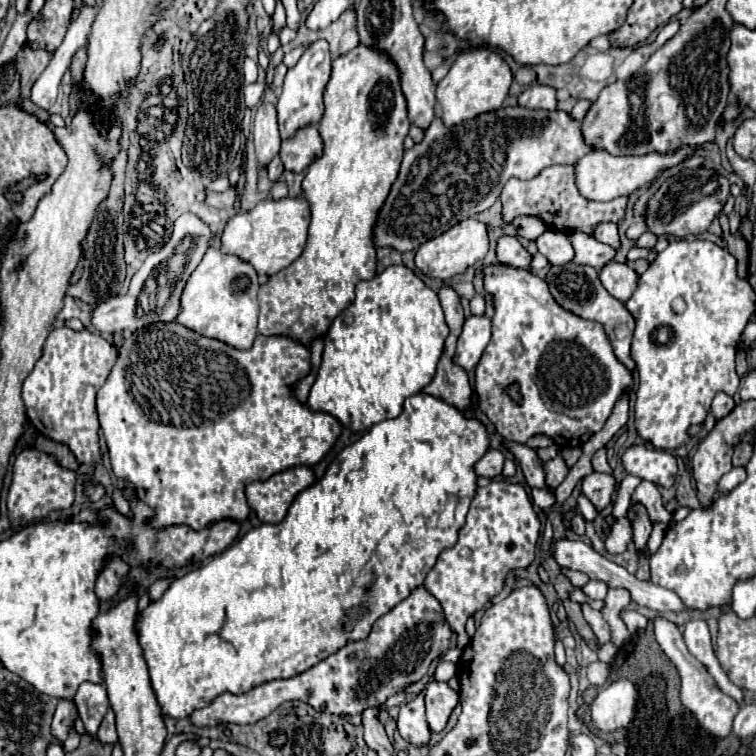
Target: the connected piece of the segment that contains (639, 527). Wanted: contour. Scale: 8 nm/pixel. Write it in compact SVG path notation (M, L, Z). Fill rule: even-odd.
M638 509L638 521L634 521L632 525L632 531L634 531L634 545L638 551L642 551L646 557L646 543L648 543L648 537L650 537L650 529L652 529L652 523L648 519L646 513L642 513L642 509Z

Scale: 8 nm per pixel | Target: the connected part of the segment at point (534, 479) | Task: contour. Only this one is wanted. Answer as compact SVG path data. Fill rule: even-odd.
M506 441L502 443L516 459L518 463L522 465L522 471L524 471L524 477L526 477L526 483L530 487L540 487L540 489L548 489L548 485L544 483L544 469L542 469L542 461L538 459L536 451L530 449L528 445L520 445L520 443L514 443L514 441Z

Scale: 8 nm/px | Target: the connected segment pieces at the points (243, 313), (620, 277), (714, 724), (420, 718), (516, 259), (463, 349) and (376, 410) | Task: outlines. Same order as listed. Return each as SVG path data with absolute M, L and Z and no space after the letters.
M210 247L204 255L204 259L200 261L200 265L192 271L190 279L186 281L186 287L182 291L180 297L180 313L176 317L176 321L208 339L218 339L230 347L236 349L250 349L250 345L254 343L258 329L256 329L256 321L258 321L258 277L254 267L248 261L242 261L238 255L226 255L216 247Z
M616 261L604 265L598 271L598 277L604 289L622 303L630 299L630 293L634 293L634 285L638 283L638 273L630 269L626 263L616 263Z
M656 619L654 621L654 631L656 631L656 641L660 645L660 649L666 653L666 657L676 665L678 673L680 673L680 701L684 705L686 711L692 713L692 717L698 721L698 725L702 729L706 729L710 735L718 737L718 739L724 739L732 733L732 721L740 709L740 705L724 695L718 687L716 687L716 681L710 673L706 673L704 665L688 651L686 643L684 643L684 637L682 633L678 631L678 627L672 623L672 621L666 621L666 619Z
M426 689L416 699L402 705L398 713L398 733L412 745L428 745L430 741L430 729L424 715L425 693Z
M502 235L498 239L496 257L498 257L498 263L518 267L518 269L528 269L528 263L530 263L530 253L520 245L518 237L512 237L512 235Z
M482 315L482 317L468 317L464 323L464 329L458 337L458 347L452 357L456 365L460 365L464 371L470 371L478 365L484 347L490 341L490 327L492 321Z
M402 265L388 267L370 281L360 281L356 285L356 299L345 312L334 319L324 337L322 365L310 389L308 407L330 413L352 431L366 431L380 421L396 419L402 413L404 399L420 393L432 381L444 339L448 337L448 325L438 295Z

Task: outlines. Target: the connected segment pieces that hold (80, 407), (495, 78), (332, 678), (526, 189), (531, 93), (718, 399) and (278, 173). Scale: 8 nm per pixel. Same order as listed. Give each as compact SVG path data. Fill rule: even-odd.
M68 327L52 329L42 347L42 357L36 361L22 385L22 399L30 423L46 437L66 443L78 463L100 461L98 447L98 415L96 397L70 397L72 393L96 393L116 361L118 353L112 343L88 329L72 331Z
M474 49L458 55L448 75L436 87L436 101L438 109L442 111L440 113L442 123L446 127L454 127L462 125L466 119L474 119L482 113L500 109L508 95L510 83L512 83L512 73L498 53L488 49Z
M418 587L406 601L398 603L390 613L382 615L364 641L342 647L338 653L330 655L328 659L296 677L266 681L242 695L224 693L210 701L206 707L194 709L188 719L196 727L216 727L230 723L248 725L268 717L278 705L292 699L304 701L324 713L358 715L370 705L384 705L390 695L422 679L428 673L430 663L448 649L450 635L452 631L442 617L442 607L438 605L438 601L434 601L434 597L430 597L424 587ZM360 655L364 655L362 661Z
M554 165L550 169L544 169L538 177L530 181L522 179L510 179L502 189L500 200L504 205L506 221L512 221L518 215L534 215L540 217L548 229L552 231L572 231L582 229L584 233L594 233L594 225L600 221L612 221L618 223L626 213L626 197L612 199L608 203L588 201L584 199L574 181L574 165Z
M532 85L518 97L518 105L526 109L554 111L556 109L556 91L546 85Z
M718 393L718 395L714 397L714 401L712 401L712 415L714 415L716 419L726 417L732 409L734 409L734 399L732 399L730 395Z
M278 155L268 163L266 171L268 171L268 179L270 179L272 183L274 183L274 181L278 181L278 179L282 177L282 173L284 173L284 165L282 165L282 161L280 161L280 157L278 157Z

